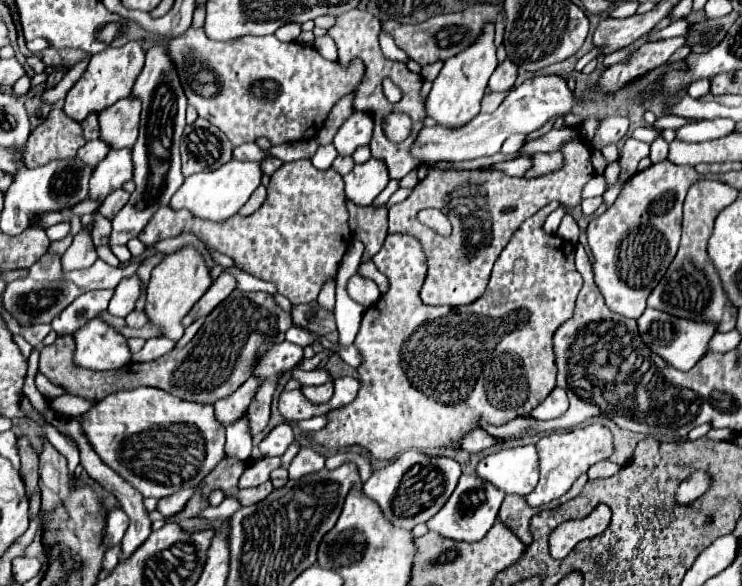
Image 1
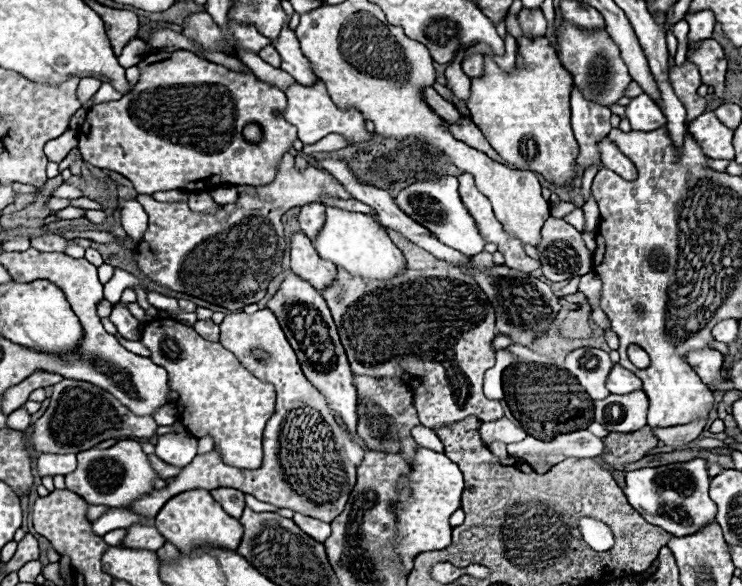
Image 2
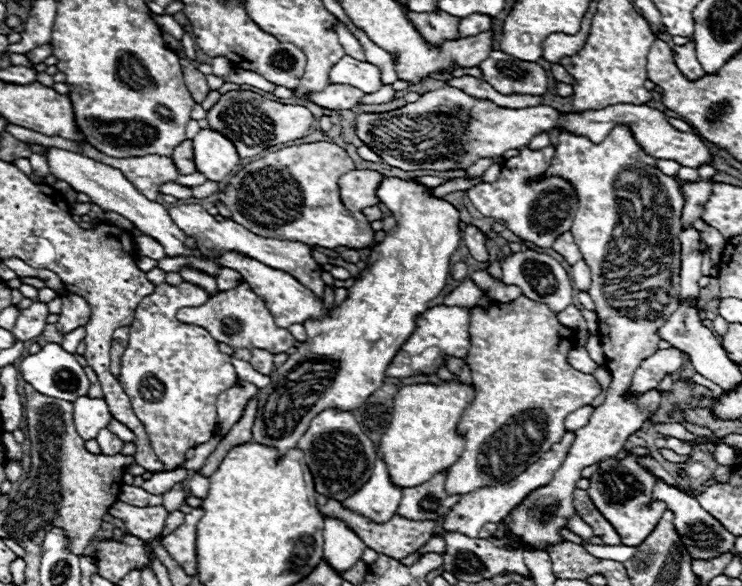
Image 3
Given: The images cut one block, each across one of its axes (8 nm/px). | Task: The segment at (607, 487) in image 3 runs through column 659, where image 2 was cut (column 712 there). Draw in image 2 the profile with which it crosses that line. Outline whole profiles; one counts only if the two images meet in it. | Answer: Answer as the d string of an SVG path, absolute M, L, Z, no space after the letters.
M704 458L688 462L674 462L658 468L640 468L626 472L626 496L634 510L638 510L650 524L664 528L674 536L690 536L700 532L716 518L716 504L708 496L710 476Z

